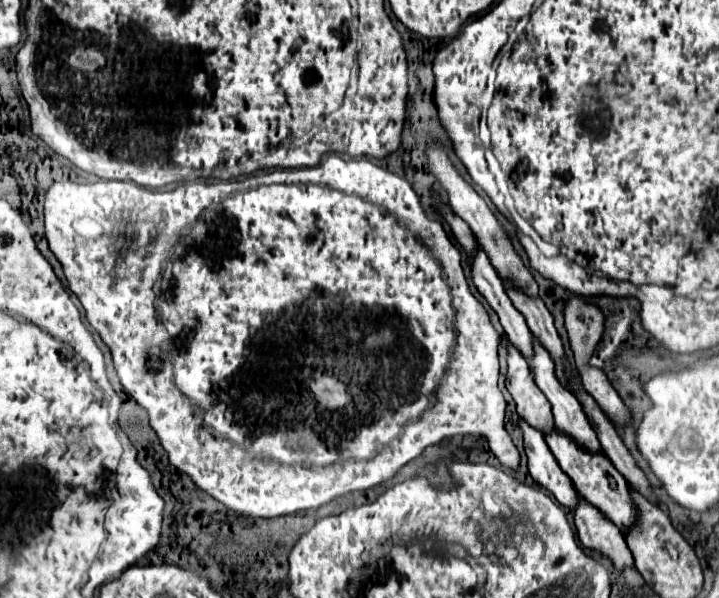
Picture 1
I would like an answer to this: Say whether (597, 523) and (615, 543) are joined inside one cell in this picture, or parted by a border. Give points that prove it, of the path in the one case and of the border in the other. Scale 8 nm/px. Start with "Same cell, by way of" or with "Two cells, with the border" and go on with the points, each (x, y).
Same cell, by way of (610, 530)

